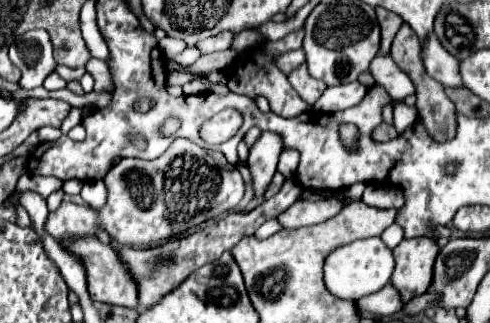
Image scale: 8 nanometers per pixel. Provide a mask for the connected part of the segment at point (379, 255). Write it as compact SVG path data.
M374 236L374 238L356 240L352 244L346 244L346 246L334 250L326 258L326 264L324 264L324 282L326 282L326 288L334 296L356 302L362 296L374 294L374 292L382 290L386 284L390 284L392 270L394 270L392 250L382 242L382 238Z

